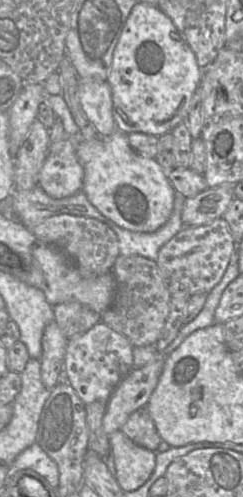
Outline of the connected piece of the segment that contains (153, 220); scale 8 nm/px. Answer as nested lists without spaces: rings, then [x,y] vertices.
[[[116,130],[108,136],[81,139],[76,145],[76,155],[84,170],[82,191],[105,217],[136,232],[156,231],[168,220],[174,206],[175,189],[155,158],[144,157],[130,146],[127,133]]]

